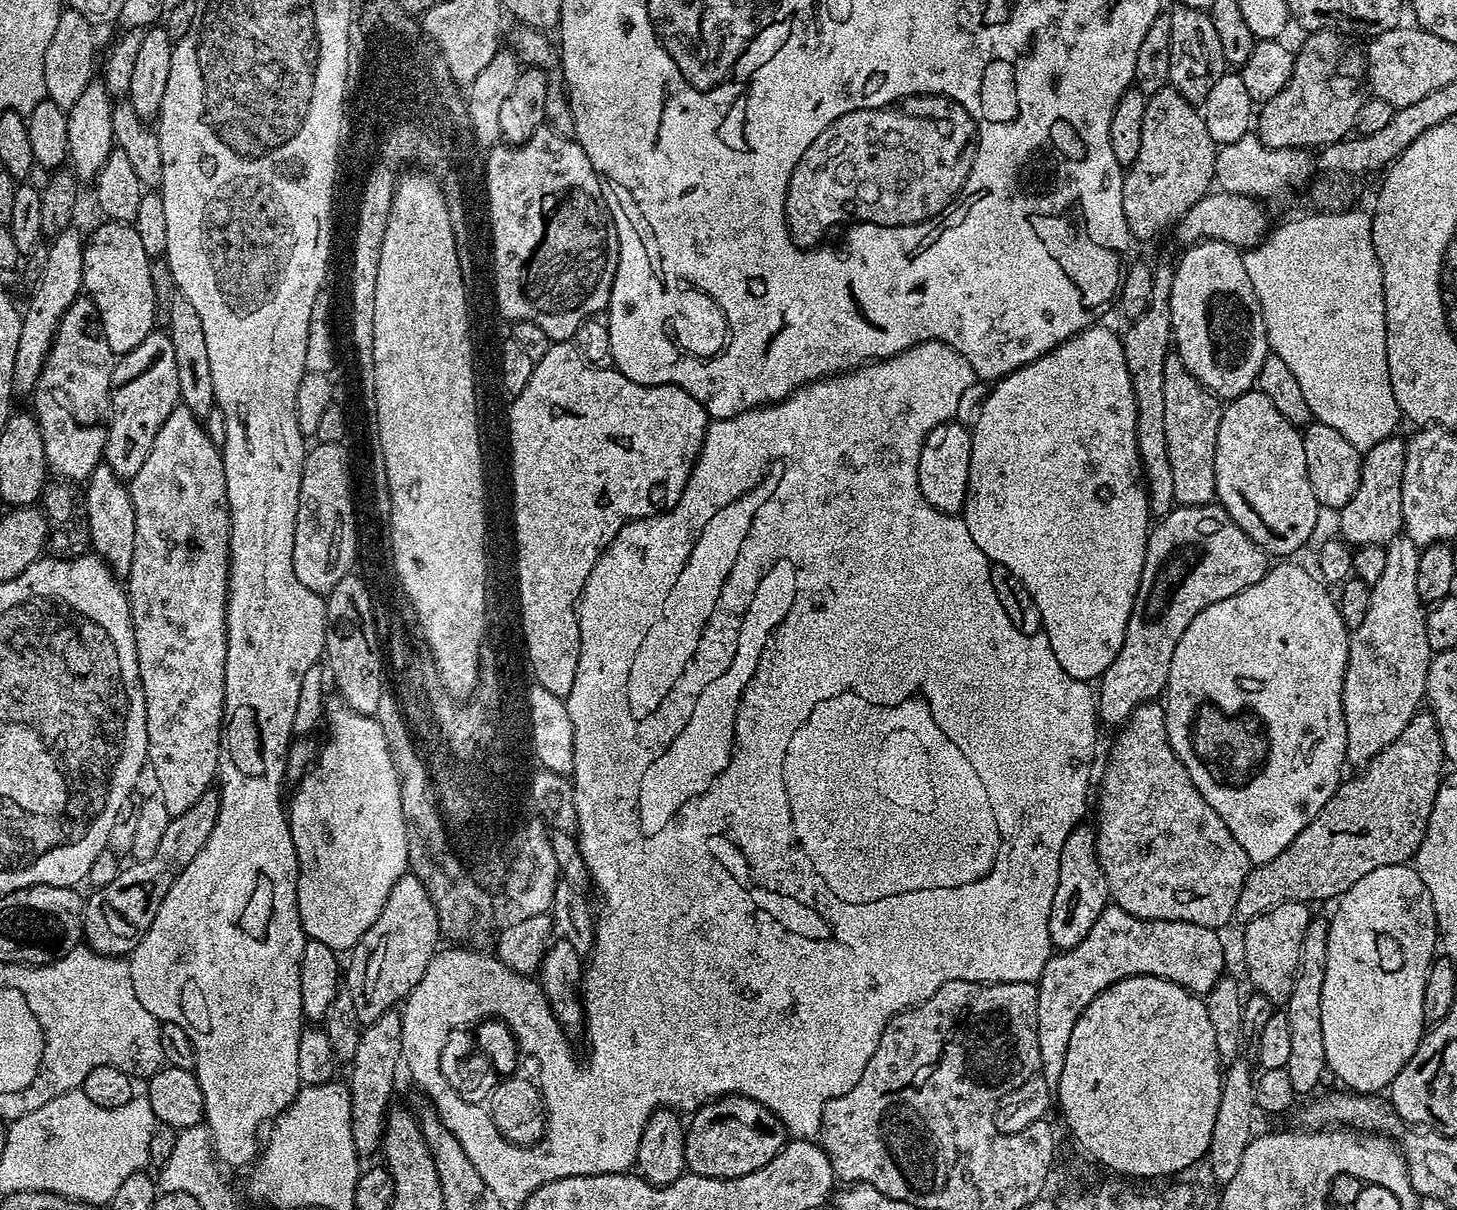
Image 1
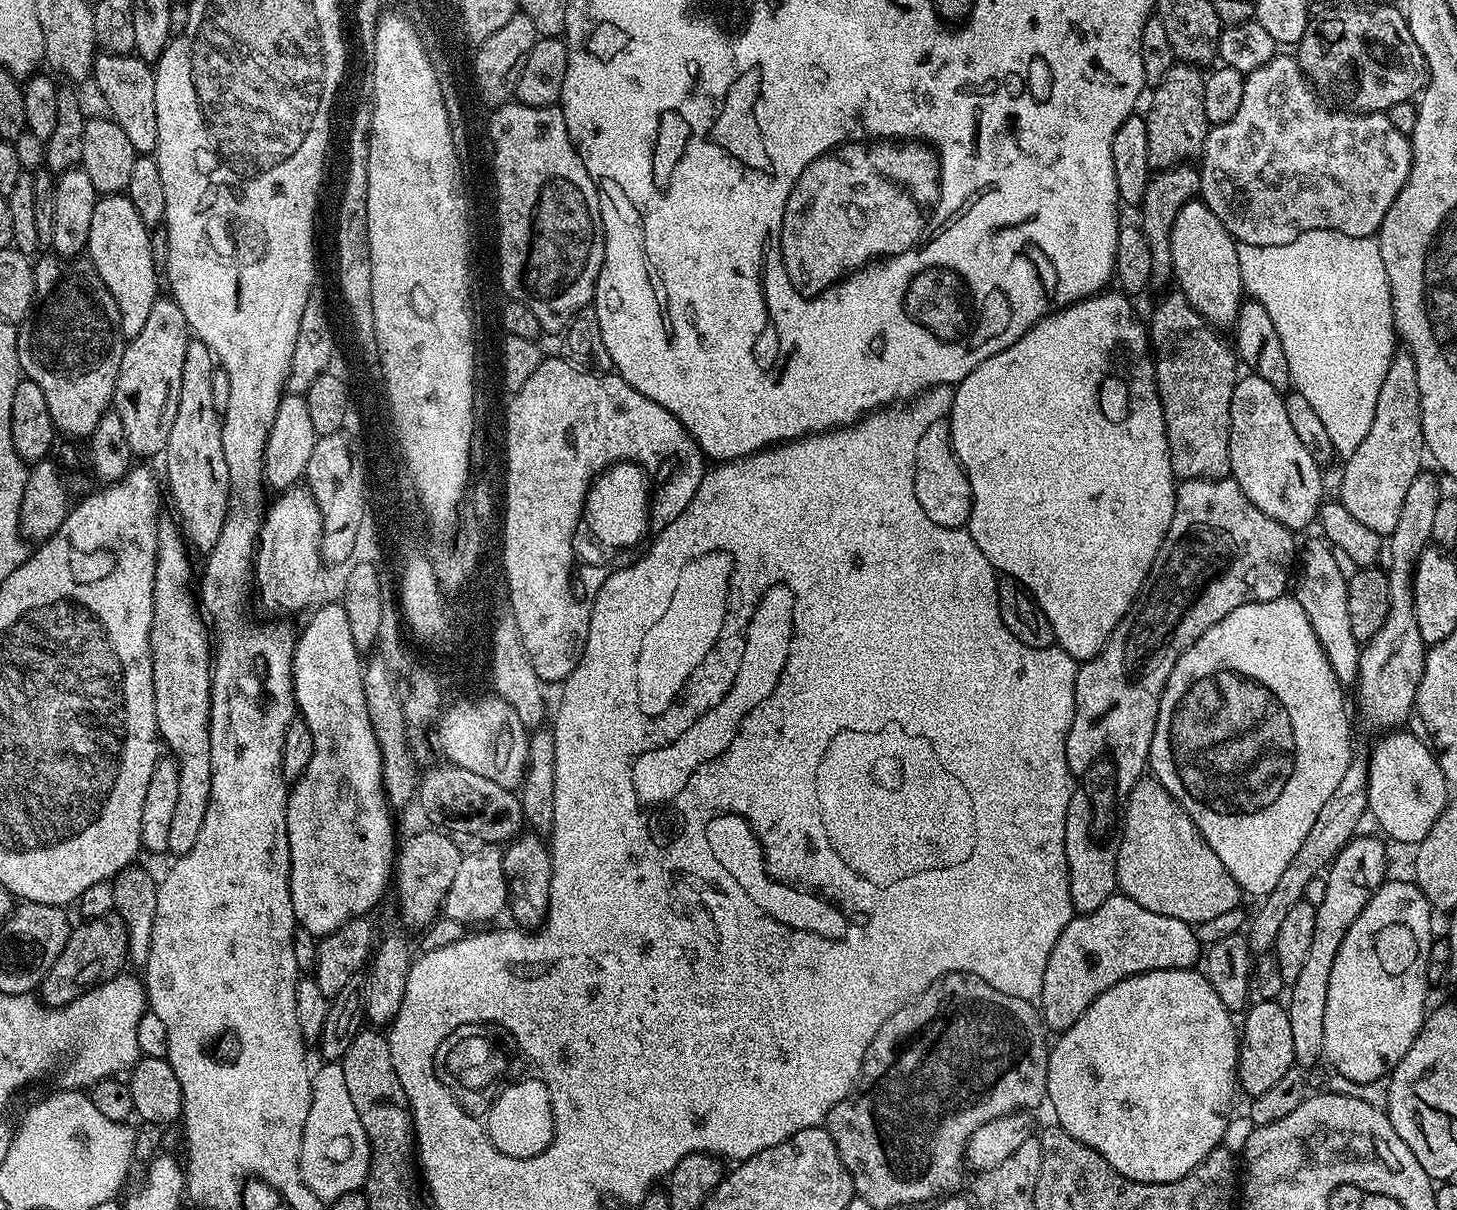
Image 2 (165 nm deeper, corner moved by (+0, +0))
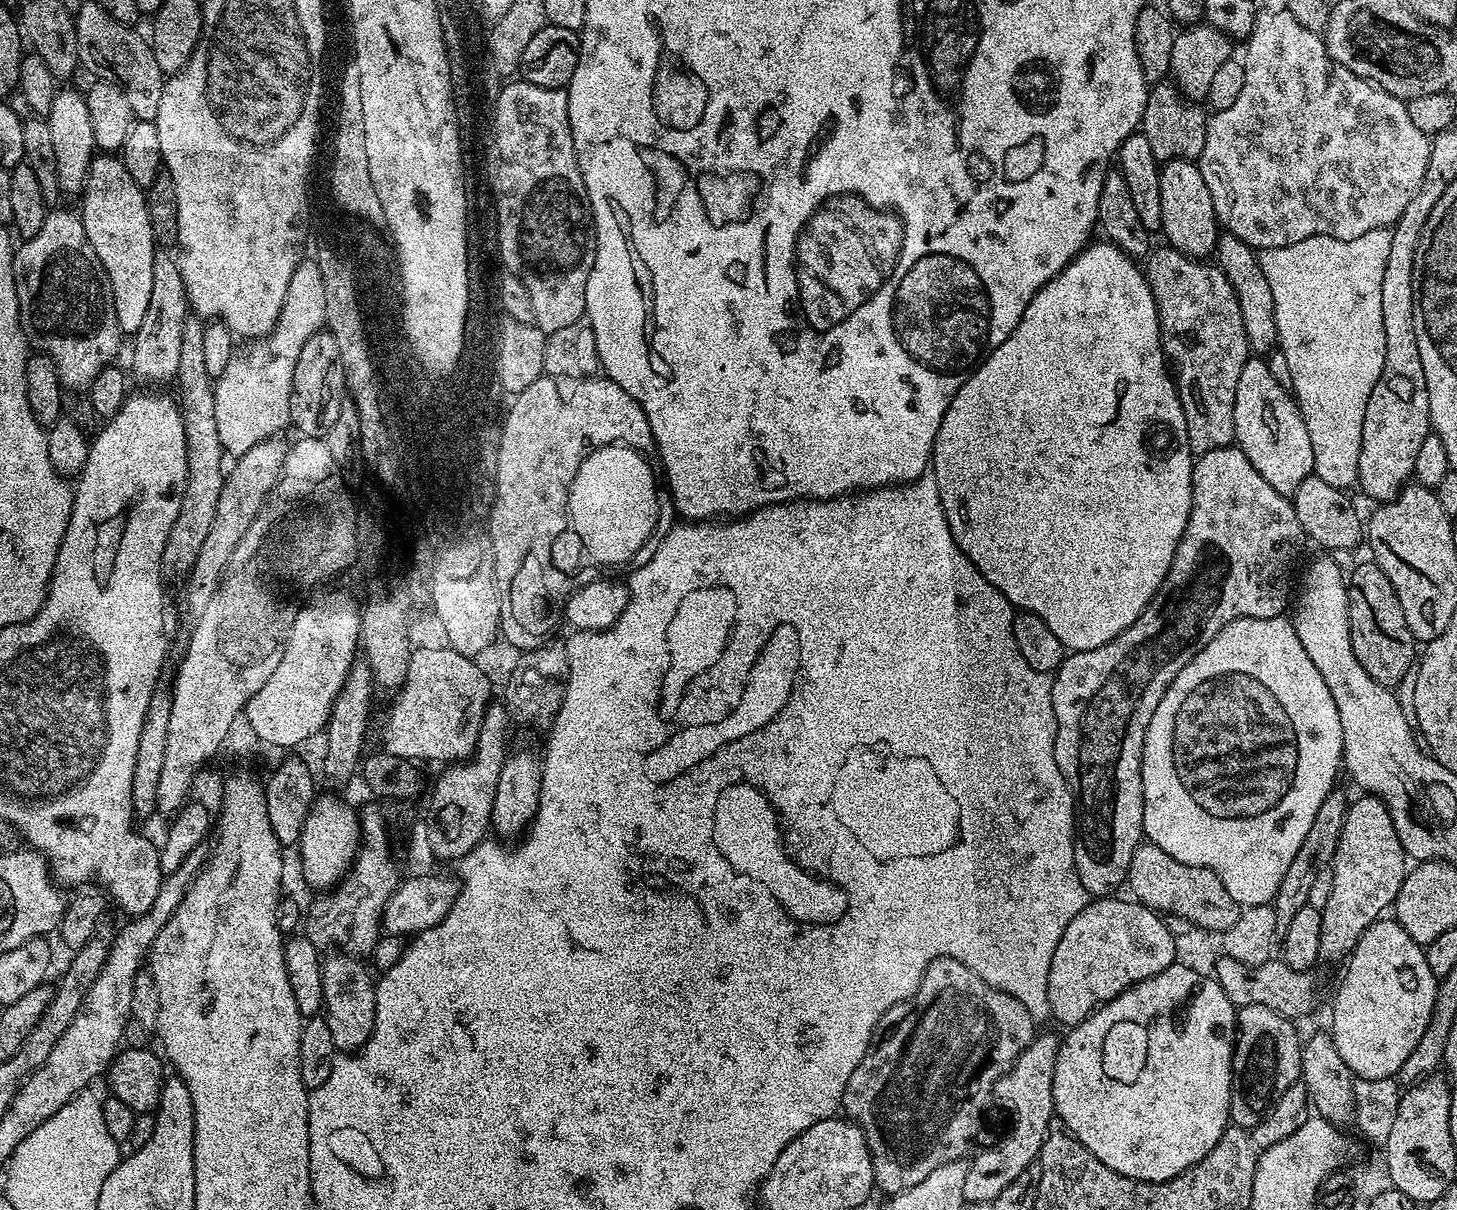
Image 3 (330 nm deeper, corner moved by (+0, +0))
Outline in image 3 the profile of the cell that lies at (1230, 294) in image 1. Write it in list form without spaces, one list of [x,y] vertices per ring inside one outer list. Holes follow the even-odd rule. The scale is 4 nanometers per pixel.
[[[1170,160],[1161,167],[1160,189],[1162,190],[1162,218],[1160,226],[1162,236],[1165,236],[1171,247],[1177,248],[1179,252],[1185,252],[1188,256],[1197,258],[1208,258],[1215,253],[1216,238],[1218,235],[1218,221],[1214,210],[1214,198],[1210,198],[1210,190],[1200,173],[1199,163],[1190,160]]]

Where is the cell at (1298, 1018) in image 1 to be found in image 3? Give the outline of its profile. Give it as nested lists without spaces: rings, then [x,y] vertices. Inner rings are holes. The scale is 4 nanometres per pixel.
[[[1367,794],[1357,795],[1357,800],[1353,799],[1348,806],[1348,813],[1346,814],[1346,822],[1342,826],[1342,834],[1340,841],[1336,847],[1336,856],[1332,859],[1330,871],[1332,871],[1332,885],[1328,888],[1328,897],[1325,898],[1324,904],[1322,903],[1322,942],[1318,942],[1318,950],[1320,951],[1320,960],[1340,960],[1352,955],[1352,951],[1356,948],[1358,938],[1362,938],[1362,934],[1366,931],[1375,920],[1381,919],[1385,915],[1384,907],[1395,905],[1396,895],[1402,886],[1404,877],[1406,875],[1406,857],[1404,854],[1404,847],[1402,842],[1398,842],[1398,830],[1394,830],[1394,822],[1390,822],[1390,814],[1386,810],[1386,806],[1376,796],[1369,796]]]

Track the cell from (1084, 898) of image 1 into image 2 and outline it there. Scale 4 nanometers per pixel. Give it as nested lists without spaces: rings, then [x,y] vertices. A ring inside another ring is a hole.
[[[1234,479],[1181,480],[1177,483],[1174,518],[1170,522],[1170,530],[1166,530],[1166,538],[1158,550],[1158,558],[1154,558],[1154,566],[1142,586],[1140,595],[1137,596],[1136,601],[1130,606],[1130,610],[1122,618],[1122,622],[1118,622],[1118,626],[1110,634],[1106,646],[1093,660],[1083,661],[1076,670],[1076,685],[1074,686],[1076,709],[1074,710],[1074,722],[1070,726],[1070,734],[1066,738],[1066,762],[1070,766],[1074,781],[1070,806],[1066,814],[1066,862],[1068,863],[1070,898],[1072,899],[1072,907],[1077,913],[1083,914],[1098,910],[1098,906],[1102,906],[1102,902],[1106,902],[1106,898],[1110,898],[1117,891],[1116,863],[1118,862],[1120,829],[1124,827],[1124,808],[1128,804],[1130,790],[1134,790],[1136,783],[1145,775],[1148,751],[1154,738],[1154,726],[1158,722],[1160,699],[1164,693],[1166,682],[1170,678],[1170,670],[1174,670],[1174,662],[1178,662],[1178,658],[1182,658],[1185,650],[1194,646],[1194,642],[1198,642],[1198,638],[1202,638],[1202,634],[1206,630],[1210,630],[1210,626],[1222,622],[1222,618],[1226,618],[1226,614],[1230,614],[1230,610],[1238,610],[1238,606],[1250,602],[1270,602],[1289,591],[1290,577],[1294,572],[1294,561],[1298,556],[1298,540],[1296,544],[1296,540],[1292,536],[1295,536],[1293,529],[1282,526],[1274,518],[1262,514],[1262,510],[1258,510],[1258,506],[1254,506],[1254,502],[1250,502],[1246,498],[1246,494],[1242,494],[1242,486],[1238,486],[1238,482]]]

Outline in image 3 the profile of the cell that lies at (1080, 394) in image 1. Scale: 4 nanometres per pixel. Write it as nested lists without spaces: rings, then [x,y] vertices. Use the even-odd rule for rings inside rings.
[[[1109,242],[1096,243],[1089,243],[1054,279],[1037,290],[1010,338],[990,353],[970,378],[966,378],[958,394],[954,394],[954,402],[950,402],[942,418],[942,426],[938,426],[930,461],[940,491],[940,504],[944,507],[946,522],[956,545],[1012,603],[1013,609],[1038,614],[1038,618],[1054,630],[1058,642],[1062,642],[1069,653],[1106,646],[1106,642],[1118,638],[1118,634],[1122,634],[1122,630],[1129,628],[1142,610],[1146,610],[1174,562],[1178,542],[1186,530],[1192,509],[1194,454],[1188,448],[1186,414],[1160,344],[1154,294],[1143,267],[1135,259]]]

